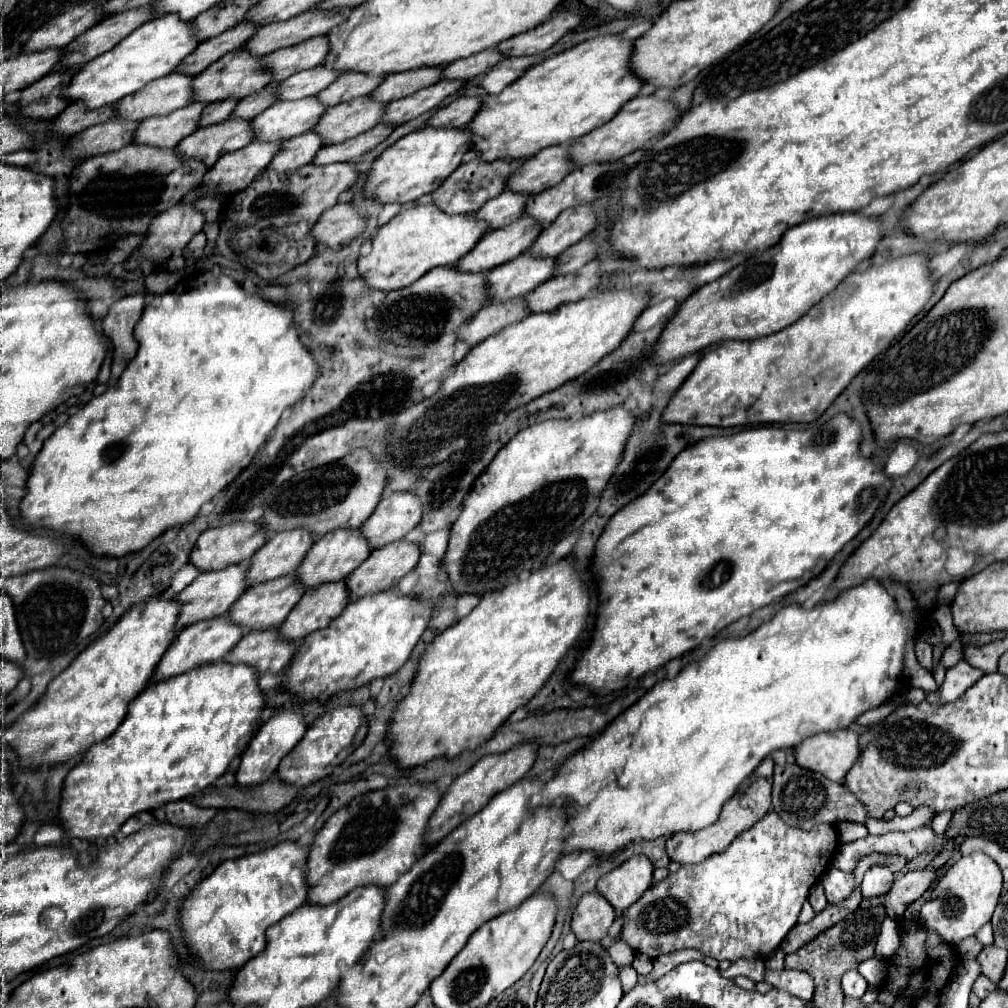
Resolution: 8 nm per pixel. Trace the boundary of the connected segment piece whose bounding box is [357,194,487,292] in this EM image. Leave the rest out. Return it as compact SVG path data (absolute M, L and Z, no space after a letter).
M431 194L422 196L416 204L405 204L401 212L377 230L371 238L371 252L359 256L359 276L373 290L397 290L417 281L431 268L451 268L461 256L465 256L479 238L487 232L487 226L473 220L469 214L445 214L433 204Z

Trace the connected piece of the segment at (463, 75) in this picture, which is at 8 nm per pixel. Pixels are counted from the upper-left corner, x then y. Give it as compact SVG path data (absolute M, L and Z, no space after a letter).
M489 48L489 50L483 50L479 54L473 54L473 56L467 56L467 58L461 58L461 60L447 64L443 68L445 72L441 76L445 76L445 80L471 80L477 74L487 72L489 68L493 68L501 60L503 60L501 52L497 52L495 48Z

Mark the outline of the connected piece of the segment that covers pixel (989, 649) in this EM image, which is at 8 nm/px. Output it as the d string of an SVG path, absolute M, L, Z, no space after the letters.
M995 640L983 646L967 644L963 648L963 660L967 660L975 668L981 668L985 674L997 672L997 662L1001 654L1003 654L1003 640Z

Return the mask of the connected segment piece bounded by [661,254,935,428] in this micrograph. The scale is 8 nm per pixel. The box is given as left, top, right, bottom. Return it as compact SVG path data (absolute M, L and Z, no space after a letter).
M911 254L883 262L881 266L869 266L865 272L849 274L833 292L823 296L819 304L815 304L803 318L799 318L785 330L753 342L721 342L715 350L701 356L695 370L669 400L661 420L665 424L695 424L719 428L817 420L879 352L893 346L897 336L927 304L935 284L929 276L927 262L927 256Z

